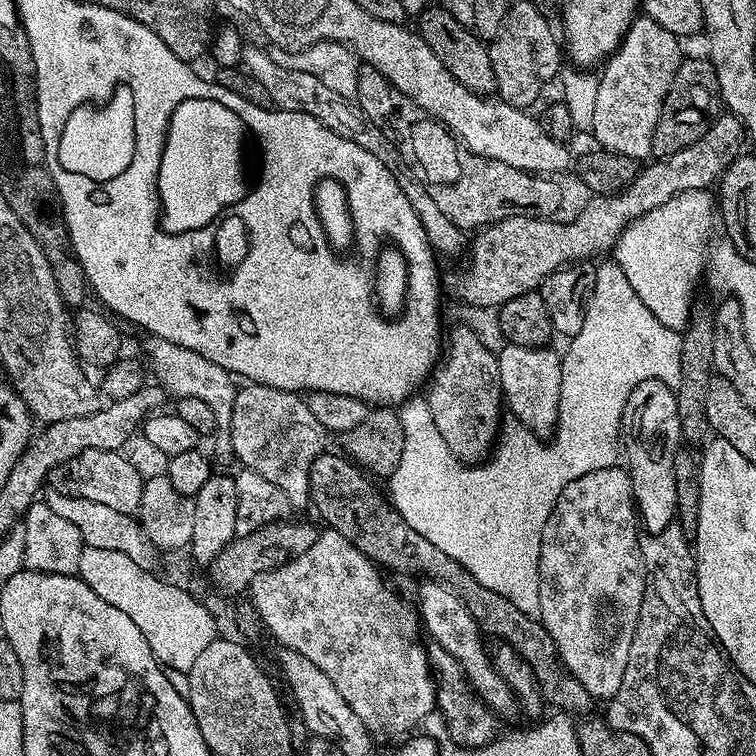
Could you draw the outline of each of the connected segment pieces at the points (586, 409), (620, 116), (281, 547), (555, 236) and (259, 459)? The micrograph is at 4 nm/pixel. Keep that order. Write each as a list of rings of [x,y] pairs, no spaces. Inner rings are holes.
[[[615,262],[597,267],[595,273],[596,281],[588,297],[588,307],[584,309],[582,330],[567,341],[568,349],[562,352],[560,422],[549,442],[535,436],[520,420],[508,418],[503,421],[490,458],[473,466],[457,460],[446,442],[442,442],[442,434],[438,434],[438,426],[434,426],[434,414],[430,414],[430,406],[423,395],[412,396],[398,408],[406,446],[398,470],[386,480],[392,507],[415,532],[426,538],[426,542],[434,542],[442,554],[450,554],[454,562],[466,566],[486,590],[510,598],[522,614],[534,617],[539,617],[542,606],[538,594],[542,530],[558,502],[558,494],[575,479],[613,467],[619,461],[624,410],[637,386],[647,380],[660,380],[675,389],[682,378],[681,333],[670,326],[662,326],[662,322],[646,310],[646,302],[634,294],[634,286],[626,282],[626,274],[622,274]]]
[[[640,14],[628,27],[619,48],[603,65],[600,85],[592,100],[592,132],[605,152],[626,154],[638,162],[652,156],[652,139],[674,74],[682,63],[681,41],[670,30]]]
[[[292,519],[273,522],[267,524],[265,528],[237,535],[232,543],[222,549],[217,559],[210,565],[213,582],[224,592],[247,593],[252,580],[258,574],[269,572],[270,569],[287,564],[294,558],[302,558],[302,554],[306,554],[306,550],[310,550],[310,546],[314,546],[318,528],[312,524],[307,524],[304,520]]]
[[[731,114],[723,115],[717,115],[709,123],[706,134],[698,138],[698,142],[690,142],[686,150],[678,150],[678,154],[645,163],[637,171],[634,182],[630,182],[630,186],[622,191],[612,196],[593,195],[592,201],[569,224],[556,220],[560,218],[517,214],[508,216],[498,224],[481,227],[473,235],[477,235],[473,240],[471,237],[466,252],[468,265],[449,276],[447,273],[447,295],[449,292],[454,299],[472,308],[499,309],[501,304],[510,302],[510,298],[518,298],[518,294],[537,291],[546,277],[569,262],[584,262],[580,260],[587,256],[611,253],[620,241],[620,236],[634,220],[642,218],[642,214],[650,214],[650,210],[658,210],[662,202],[670,202],[670,198],[679,192],[711,189],[724,175],[724,171],[736,161],[737,156],[741,155],[742,141],[745,139],[739,118]]]
[[[249,383],[248,388],[241,387],[236,394],[233,406],[232,438],[235,459],[249,472],[262,474],[266,482],[274,482],[278,490],[286,494],[289,505],[293,509],[308,508],[312,494],[310,486],[310,468],[314,460],[326,451],[326,433],[322,422],[310,414],[310,406],[303,395],[271,388],[265,384]]]

